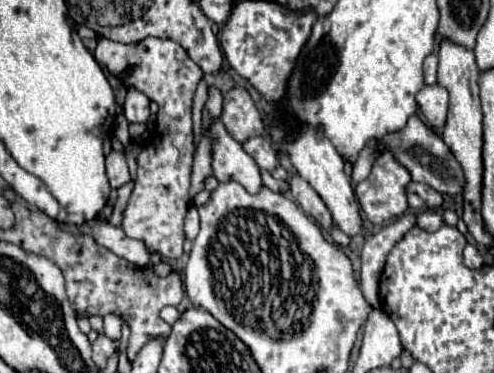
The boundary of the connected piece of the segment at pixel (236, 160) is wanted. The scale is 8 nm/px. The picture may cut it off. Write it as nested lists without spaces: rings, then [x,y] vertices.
[[[214,118],[208,126],[212,138],[212,174],[220,182],[240,182],[248,192],[258,192],[262,188],[260,168],[248,156],[240,142],[236,142],[224,128],[220,118]]]

